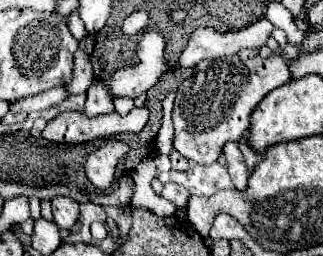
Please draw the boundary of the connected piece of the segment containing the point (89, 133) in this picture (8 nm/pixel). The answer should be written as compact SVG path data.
M146 107L132 109L126 117L118 113L100 115L100 117L86 117L84 113L66 111L56 119L48 121L42 137L54 143L88 143L100 137L112 137L118 133L138 133L148 123L150 111Z

